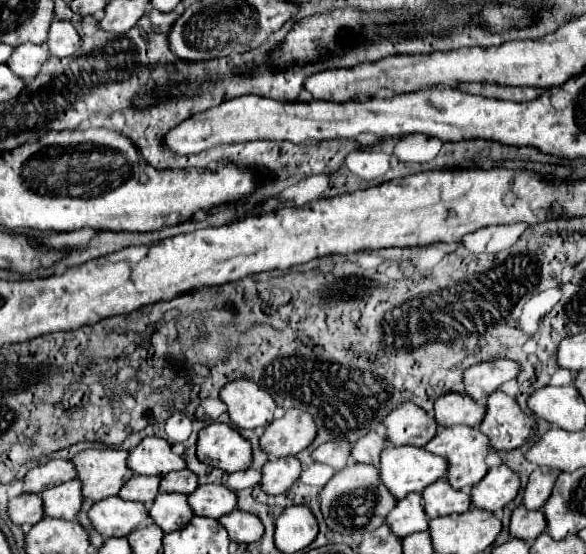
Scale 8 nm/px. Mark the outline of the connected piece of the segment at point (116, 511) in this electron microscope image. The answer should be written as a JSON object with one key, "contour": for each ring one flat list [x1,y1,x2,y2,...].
{"contour":[[110,496,106,500,96,502,88,512,94,528,110,538,110,536,128,536,140,526,150,524,150,514,146,504,122,500,118,496]]}

